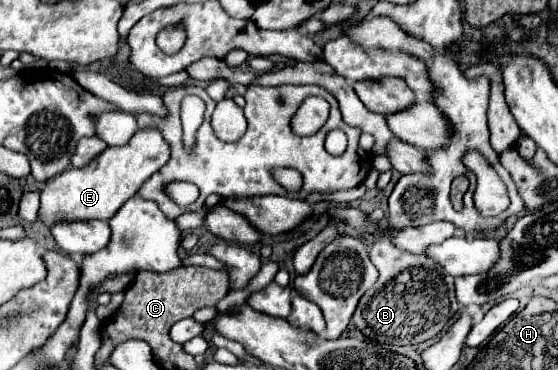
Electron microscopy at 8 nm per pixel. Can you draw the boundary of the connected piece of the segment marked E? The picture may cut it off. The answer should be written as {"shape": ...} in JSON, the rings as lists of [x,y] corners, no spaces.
{"shape":[[[142,128],[130,138],[126,146],[106,148],[84,168],[68,168],[56,178],[48,180],[42,190],[40,218],[46,226],[60,220],[110,220],[118,208],[132,198],[140,184],[148,180],[156,170],[160,170],[170,158],[170,148],[156,128]]]}

